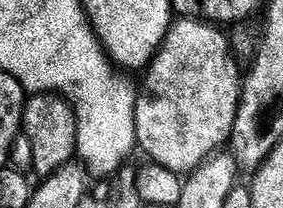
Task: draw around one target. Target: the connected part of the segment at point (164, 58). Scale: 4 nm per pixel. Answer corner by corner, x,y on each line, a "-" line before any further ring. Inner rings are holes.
182,18
175,21
166,34
162,49
154,56
145,71
146,83
134,102
134,119
138,146
147,154
149,161
163,166
179,176
189,175
215,153
214,145
223,141
224,130
218,127
218,110
226,110
226,122
234,123
238,115
238,103
242,97
243,71
238,71
238,62
230,51
230,42
221,34
217,25

